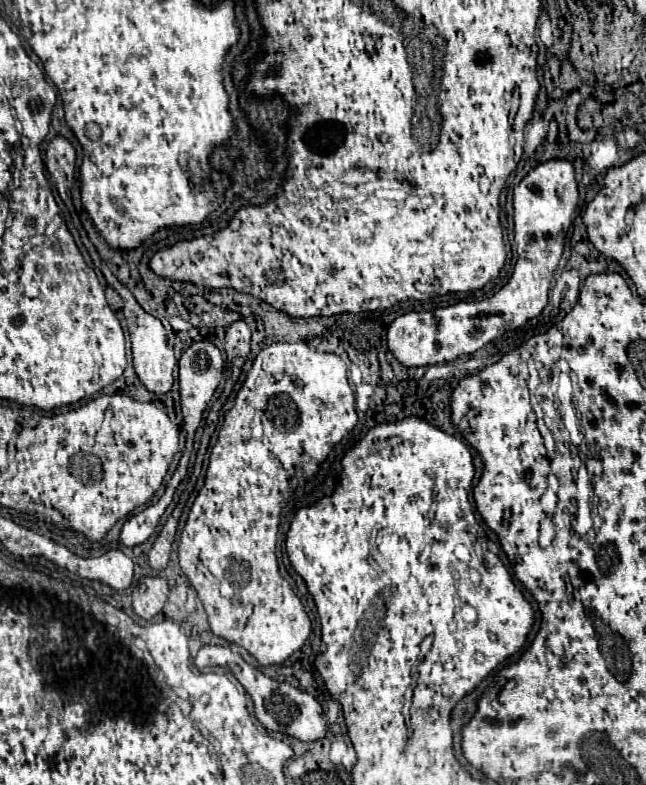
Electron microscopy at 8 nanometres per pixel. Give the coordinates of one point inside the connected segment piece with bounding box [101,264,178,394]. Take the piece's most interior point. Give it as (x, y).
(153, 355)

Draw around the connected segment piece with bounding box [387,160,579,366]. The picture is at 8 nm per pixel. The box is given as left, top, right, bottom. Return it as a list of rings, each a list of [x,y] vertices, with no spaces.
[[[549,160],[533,168],[513,190],[513,222],[515,222],[515,246],[517,246],[517,264],[509,282],[491,298],[481,302],[459,302],[447,308],[439,308],[433,312],[409,312],[389,326],[387,330],[387,346],[389,352],[403,364],[403,366],[429,366],[429,364],[443,364],[451,362],[463,354],[473,354],[491,342],[497,336],[503,336],[509,330],[523,326],[527,320],[537,318],[541,310],[547,306],[547,292],[553,272],[559,264],[559,258],[565,248],[565,234],[571,226],[573,212],[577,208],[577,180],[571,162],[567,160]]]

